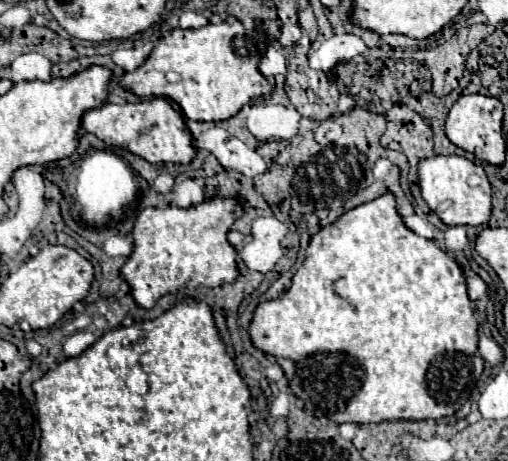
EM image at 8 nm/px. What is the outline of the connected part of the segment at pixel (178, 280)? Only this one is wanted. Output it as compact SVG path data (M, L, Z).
M214 196L208 198L196 206L190 208L144 208L134 224L134 250L122 268L124 280L132 288L132 296L138 306L142 308L152 308L164 294L178 292L180 288L188 284L202 284L202 286L222 286L226 282L234 282L238 278L238 266L236 266L236 250L228 242L226 234L230 232L232 224L236 218L242 214L244 200L240 198L224 198L224 196Z

